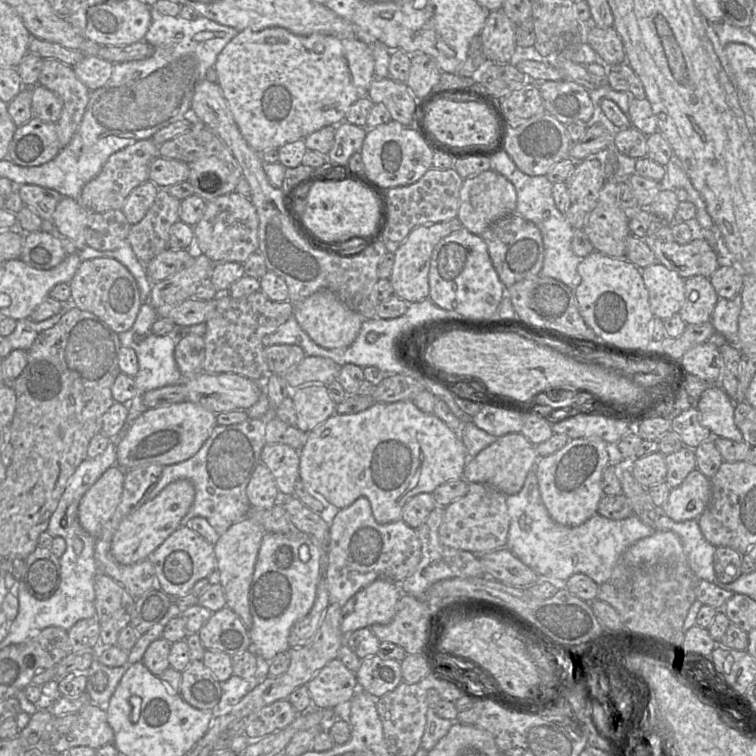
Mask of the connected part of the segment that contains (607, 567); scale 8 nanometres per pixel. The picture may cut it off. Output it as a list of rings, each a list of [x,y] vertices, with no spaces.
[[[535,466],[527,474],[521,490],[506,495],[506,505],[510,519],[506,548],[534,570],[541,580],[557,583],[564,583],[573,574],[585,574],[601,585],[611,576],[614,566],[630,545],[656,531],[634,514],[614,520],[595,513],[575,527],[555,522],[541,498]]]

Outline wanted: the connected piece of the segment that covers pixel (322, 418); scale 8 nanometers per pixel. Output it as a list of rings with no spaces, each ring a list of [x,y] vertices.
[[[306,383],[292,390],[297,423],[296,427],[305,434],[324,423],[336,411],[327,385]]]

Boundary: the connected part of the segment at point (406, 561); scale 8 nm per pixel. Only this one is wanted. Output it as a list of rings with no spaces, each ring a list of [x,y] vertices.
[[[359,497],[349,507],[336,513],[330,524],[326,554],[326,586],[330,601],[341,606],[376,579],[387,579],[400,584],[415,571],[422,556],[416,529],[403,520],[388,524],[377,523],[366,497]]]

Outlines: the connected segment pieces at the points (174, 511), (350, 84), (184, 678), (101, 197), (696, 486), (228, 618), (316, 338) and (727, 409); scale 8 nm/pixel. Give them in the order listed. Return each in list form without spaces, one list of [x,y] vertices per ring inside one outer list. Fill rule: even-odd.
[[[180,479],[168,484],[155,498],[149,499],[141,507],[128,514],[119,524],[111,542],[111,553],[117,562],[130,565],[149,558],[181,524],[181,519],[187,514],[195,499],[193,483],[188,479]]]
[[[270,27],[239,31],[219,53],[213,68],[242,136],[261,155],[267,149],[305,139],[325,126],[337,128],[351,105],[367,96],[375,60],[370,44],[362,39],[301,36]],[[318,41],[324,44],[321,53],[314,51]]]
[[[192,660],[181,672],[179,694],[193,708],[214,711],[221,699],[222,688],[202,660]]]
[[[152,139],[138,140],[111,154],[100,173],[83,186],[80,203],[88,212],[122,209],[131,191],[149,179],[149,165],[157,156],[158,146]]]
[[[697,468],[685,480],[672,488],[659,510],[676,522],[698,519],[711,497],[711,482]]]
[[[228,606],[213,612],[198,635],[206,650],[222,651],[230,656],[249,649],[251,645],[249,630]]]
[[[319,290],[294,305],[293,315],[301,328],[319,346],[335,349],[350,346],[357,338],[364,318],[330,290]]]
[[[713,385],[702,393],[697,409],[701,425],[712,433],[713,438],[743,441],[734,422],[735,402],[720,385]]]

